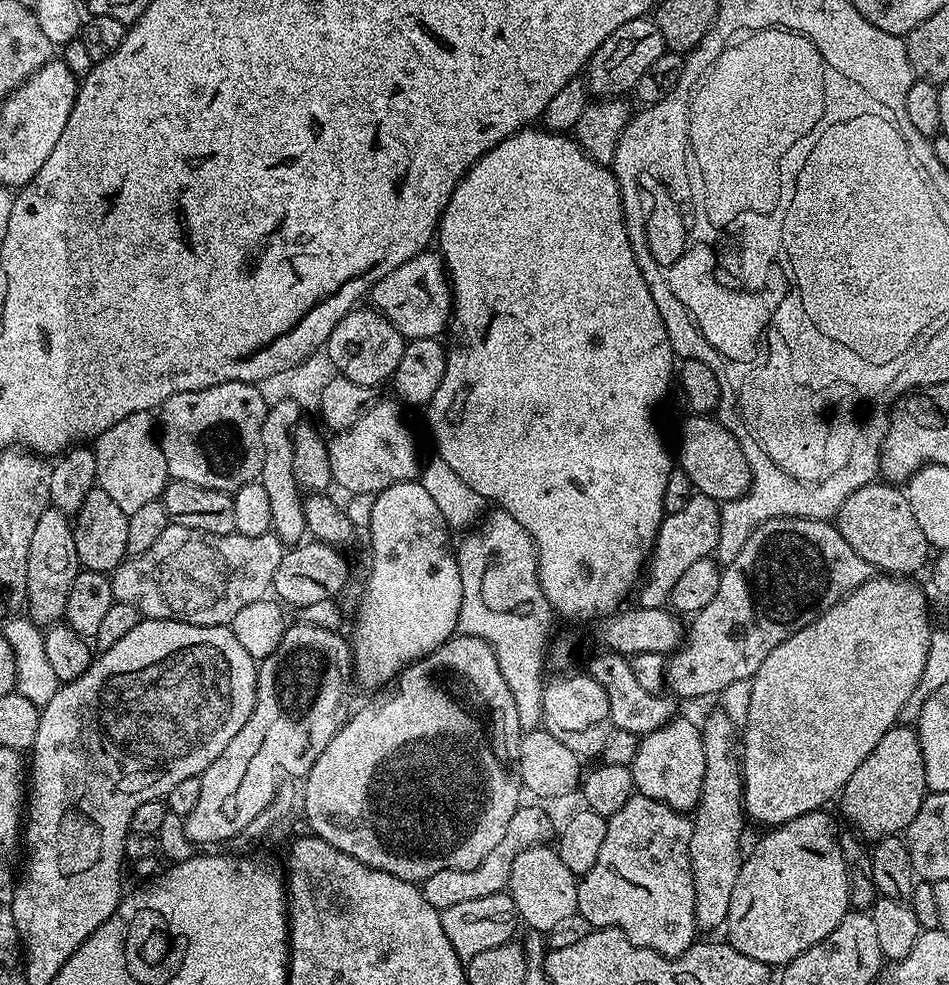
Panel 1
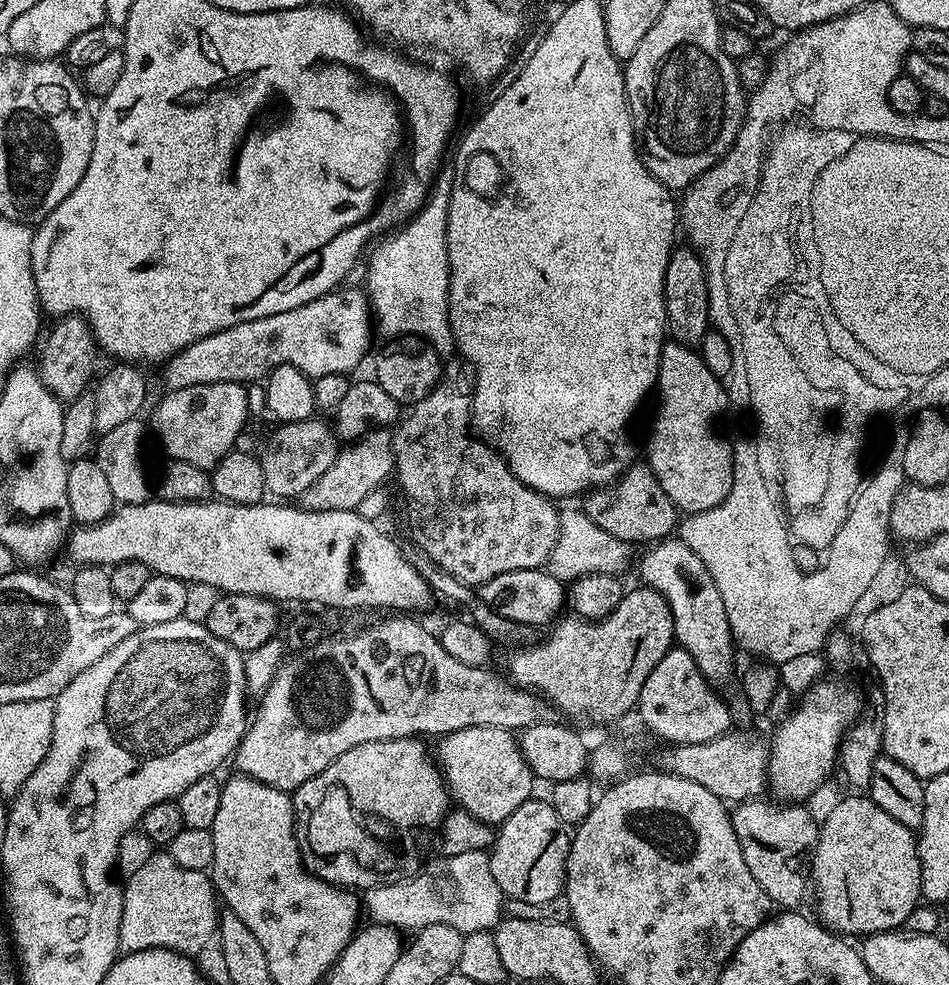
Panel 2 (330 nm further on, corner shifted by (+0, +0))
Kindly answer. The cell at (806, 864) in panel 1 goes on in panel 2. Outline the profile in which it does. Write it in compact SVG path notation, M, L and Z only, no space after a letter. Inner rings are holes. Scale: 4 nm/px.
M848 794L845 800L840 800L828 812L828 817L825 820L821 819L818 824L818 831L816 834L816 843L811 849L812 855L812 876L810 872L810 888L816 891L816 912L819 923L827 928L833 934L839 934L844 938L863 938L866 936L873 936L875 932L890 932L899 929L901 926L907 925L910 914L921 903L922 897L920 895L920 859L916 853L917 837L909 828L902 826L900 822L890 818L888 814L872 799L864 794Z

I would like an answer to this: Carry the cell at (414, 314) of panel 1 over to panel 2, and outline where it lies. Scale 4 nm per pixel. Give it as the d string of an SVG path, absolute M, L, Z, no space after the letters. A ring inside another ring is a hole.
M348 286L343 290L328 292L314 302L306 302L306 306L298 306L282 314L270 314L266 318L254 318L250 322L242 322L238 326L227 328L218 334L210 334L186 346L163 365L165 389L173 392L186 386L218 382L247 386L253 382L263 381L276 367L287 364L296 367L301 374L309 378L352 374L352 371L363 362L364 355L372 344L372 336L374 337L374 317L370 311L367 295L359 287Z

